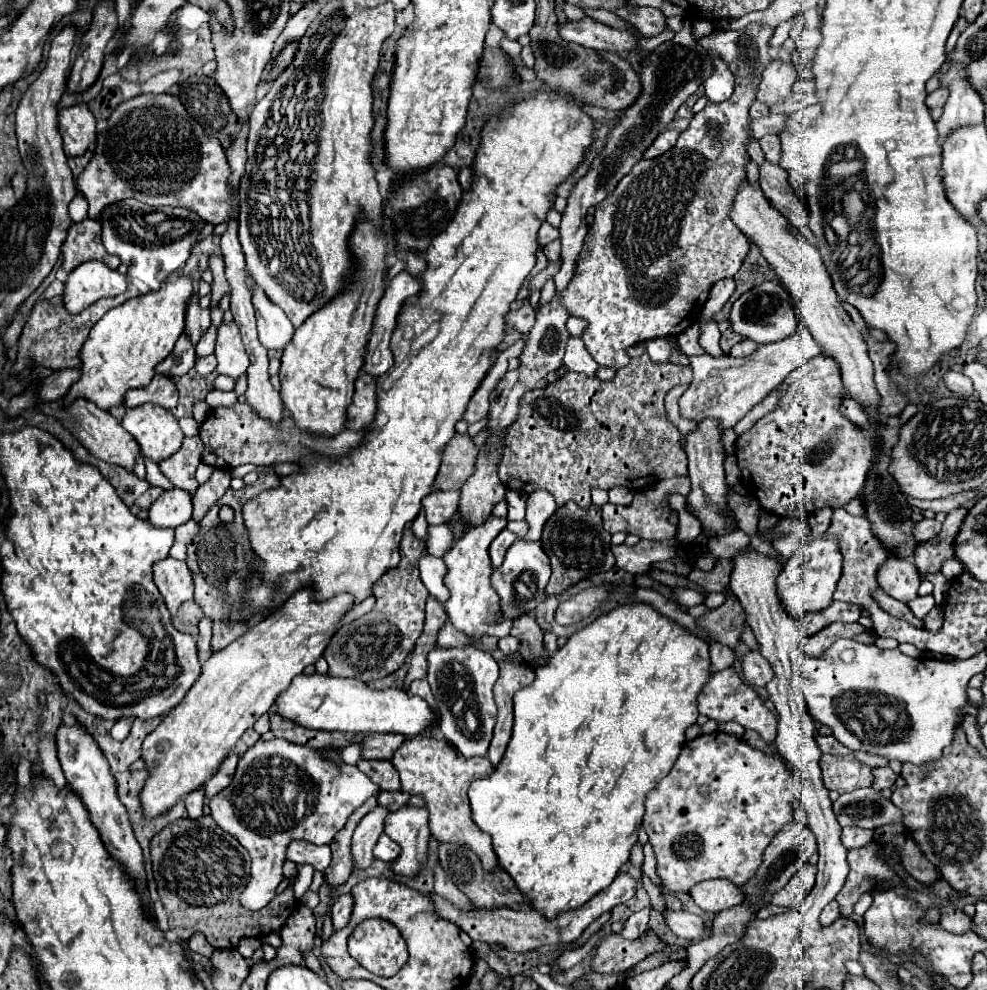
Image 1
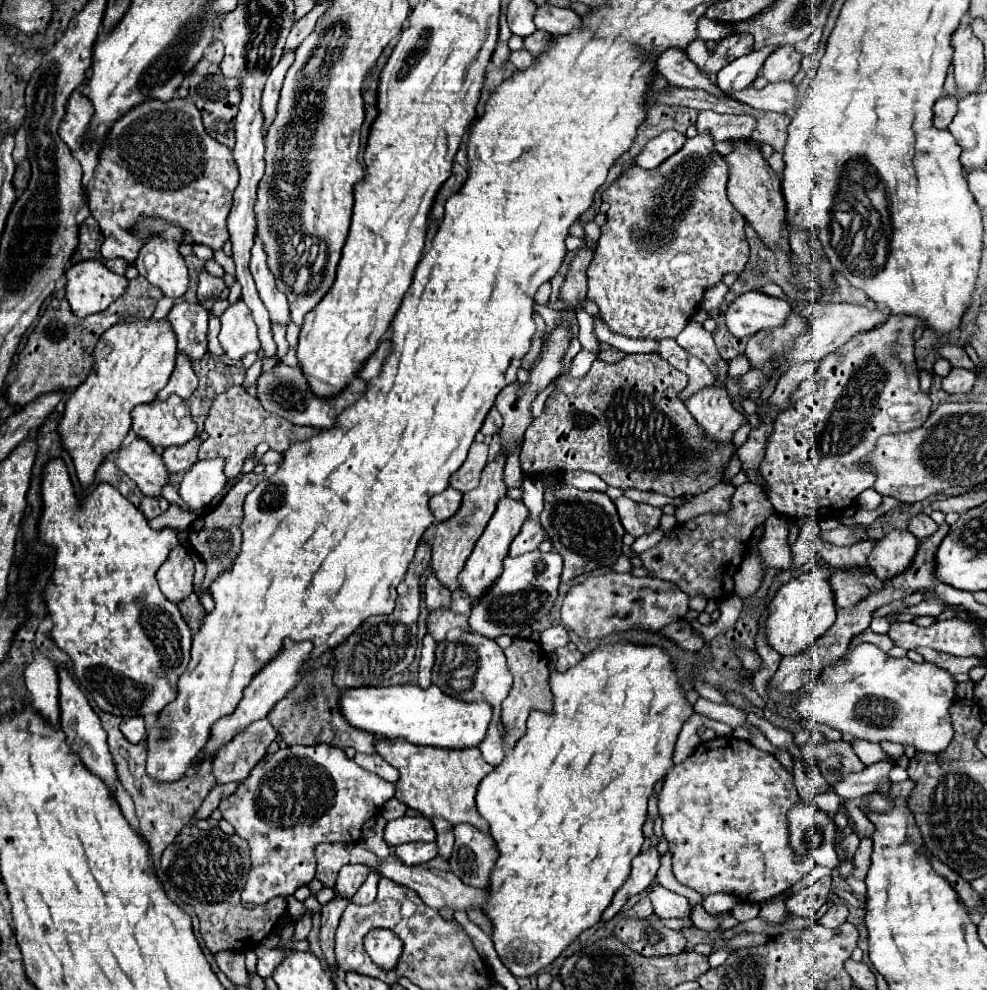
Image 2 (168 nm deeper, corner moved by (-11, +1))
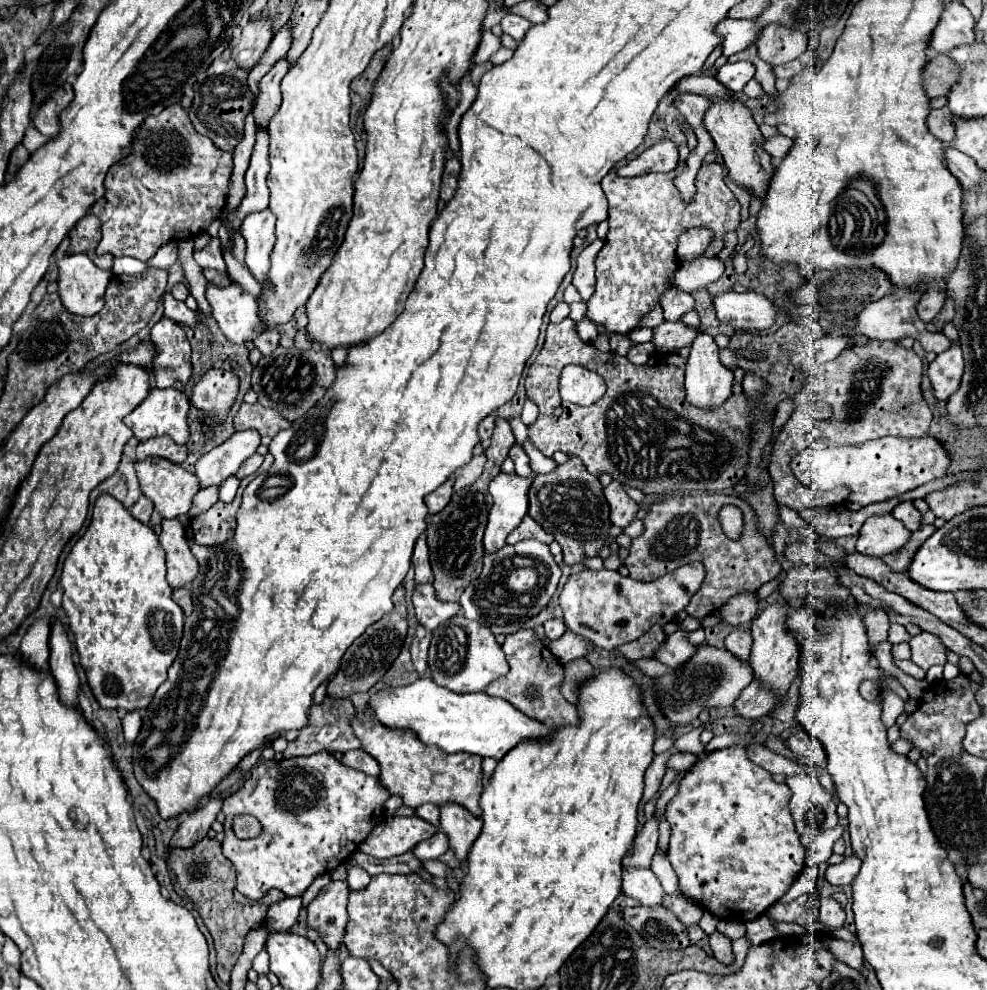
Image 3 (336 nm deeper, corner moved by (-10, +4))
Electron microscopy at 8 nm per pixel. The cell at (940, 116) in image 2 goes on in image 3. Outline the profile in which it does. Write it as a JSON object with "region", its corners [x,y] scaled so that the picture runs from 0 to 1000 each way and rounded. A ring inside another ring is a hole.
{"region":[[[954,108],[954,110],[944,110],[938,118],[938,126],[944,132],[944,136],[958,146],[967,142],[967,124],[963,122],[963,114],[965,112],[960,108]]]}

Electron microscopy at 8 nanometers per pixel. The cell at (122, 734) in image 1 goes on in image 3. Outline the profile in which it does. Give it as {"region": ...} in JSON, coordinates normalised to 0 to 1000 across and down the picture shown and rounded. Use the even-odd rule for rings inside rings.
{"region":[[[130,718],[124,722],[124,734],[126,734],[126,744],[128,748],[136,748],[140,744],[140,738],[142,738],[142,722],[140,718]]]}

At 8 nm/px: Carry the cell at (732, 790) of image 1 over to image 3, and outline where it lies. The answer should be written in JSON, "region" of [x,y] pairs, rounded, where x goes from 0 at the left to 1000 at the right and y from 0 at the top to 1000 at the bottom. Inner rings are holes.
{"region":[[[752,755],[721,759],[713,769],[705,771],[675,813],[675,827],[681,835],[675,864],[687,884],[691,904],[711,912],[723,926],[748,932],[762,930],[782,916],[817,874],[817,858],[804,837],[798,809],[800,797],[784,791],[782,783],[764,773]]]}

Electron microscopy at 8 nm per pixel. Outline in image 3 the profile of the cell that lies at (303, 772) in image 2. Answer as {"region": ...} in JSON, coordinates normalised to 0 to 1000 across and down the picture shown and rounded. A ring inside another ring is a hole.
{"region":[[[330,759],[318,761],[318,763],[314,763],[314,765],[298,765],[298,767],[267,769],[267,771],[263,771],[263,773],[253,781],[253,785],[251,785],[249,791],[247,791],[247,795],[245,795],[243,799],[239,799],[237,803],[229,805],[229,807],[227,807],[227,813],[225,813],[225,821],[229,823],[229,827],[227,827],[225,860],[227,860],[227,864],[235,870],[237,878],[239,878],[239,884],[241,884],[241,886],[239,886],[239,898],[241,898],[245,904],[249,904],[251,908],[255,908],[255,910],[265,908],[272,898],[284,898],[284,900],[290,902],[292,906],[306,904],[306,902],[312,898],[312,894],[314,894],[322,884],[338,880],[342,874],[347,874],[347,872],[363,858],[363,854],[373,845],[373,841],[389,827],[389,809],[391,809],[393,805],[395,805],[393,797],[389,797],[389,795],[381,789],[381,785],[373,785],[371,781],[365,781],[365,779],[361,779],[361,777],[355,777],[355,775],[347,773],[342,767],[338,767],[338,765],[336,765],[334,761],[330,761]],[[245,821],[257,823],[257,825],[265,831],[265,841],[263,841],[263,845],[259,845],[259,847],[239,847],[239,845],[237,845],[237,841],[235,841],[235,827],[237,827],[239,823],[245,823]]]}

